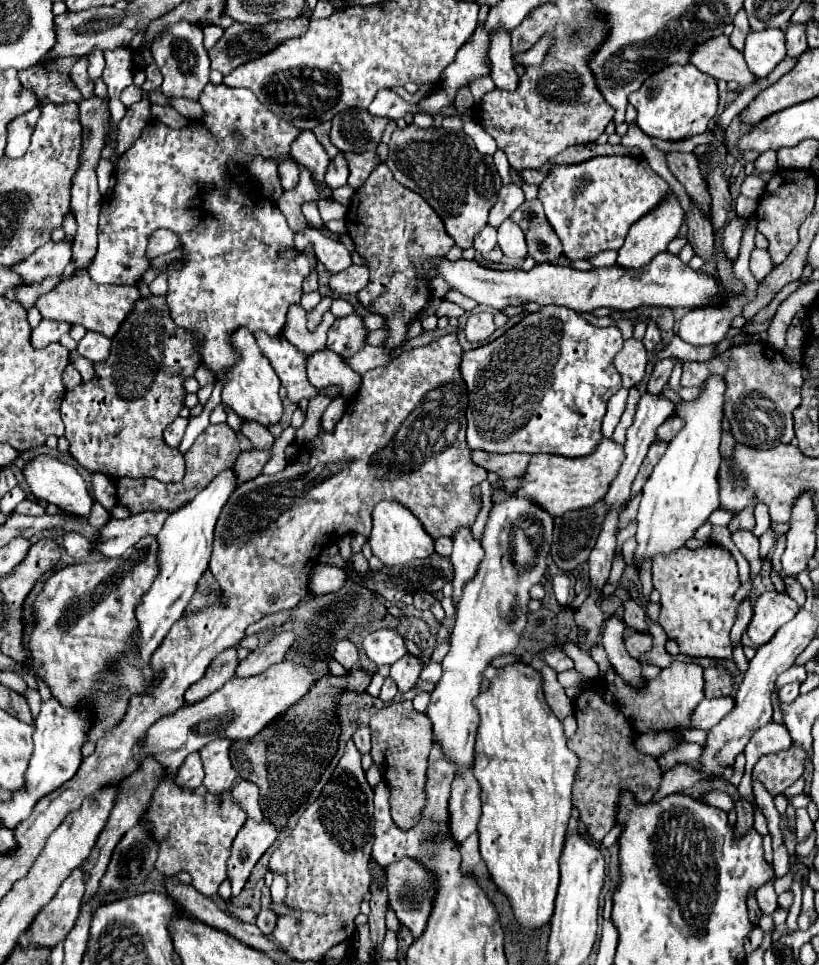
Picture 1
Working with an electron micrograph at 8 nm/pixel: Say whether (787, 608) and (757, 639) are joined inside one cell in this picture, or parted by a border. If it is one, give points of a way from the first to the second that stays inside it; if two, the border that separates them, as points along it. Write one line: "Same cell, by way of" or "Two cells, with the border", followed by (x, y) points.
Same cell, by way of (772, 624)

